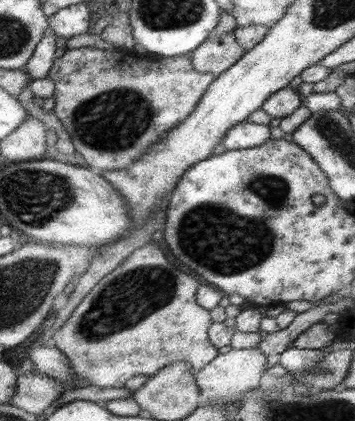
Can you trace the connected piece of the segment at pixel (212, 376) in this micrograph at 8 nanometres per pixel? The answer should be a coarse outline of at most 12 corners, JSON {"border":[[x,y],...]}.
{"border":[[231,349],[193,377],[210,402],[253,391],[266,359]]}

